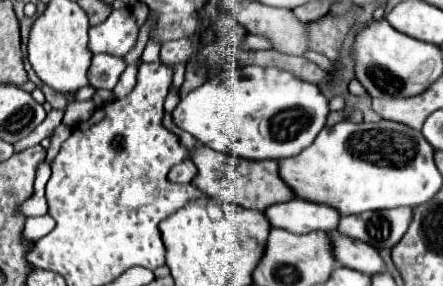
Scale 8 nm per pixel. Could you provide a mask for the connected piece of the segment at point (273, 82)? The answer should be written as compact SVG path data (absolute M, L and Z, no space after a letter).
M239 67L233 71L221 71L209 77L201 87L179 99L173 111L173 123L183 131L191 133L201 145L207 145L221 153L231 153L243 159L283 159L301 153L319 131L325 127L329 115L329 103L321 89L313 83L305 83L289 71L277 67Z

